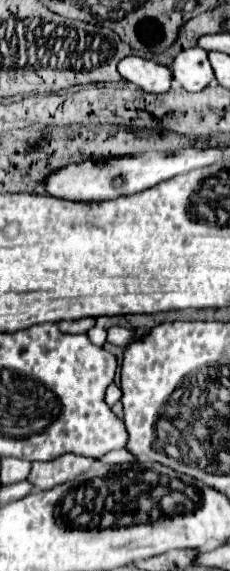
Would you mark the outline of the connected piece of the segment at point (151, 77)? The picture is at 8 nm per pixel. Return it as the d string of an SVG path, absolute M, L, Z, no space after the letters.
M139 56L123 58L117 70L125 80L137 84L145 92L167 92L173 84L173 74L167 66Z

